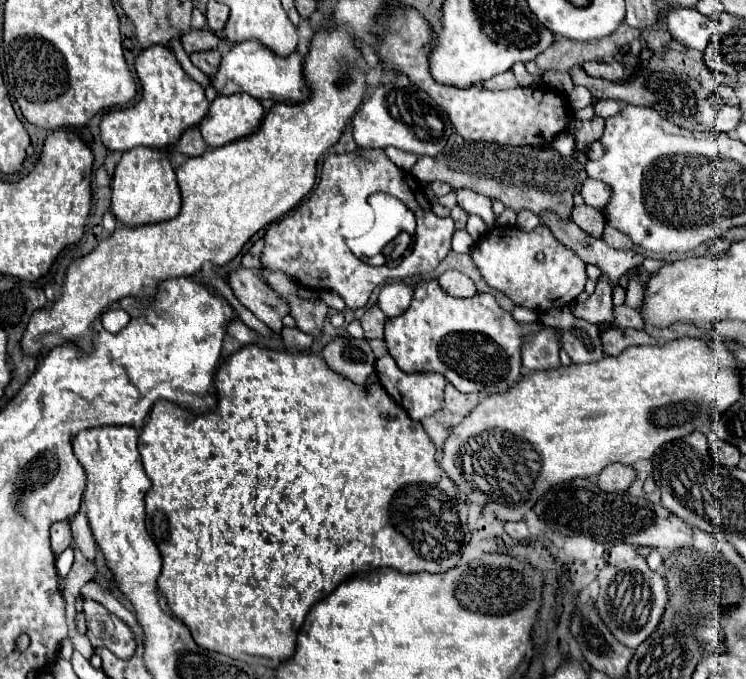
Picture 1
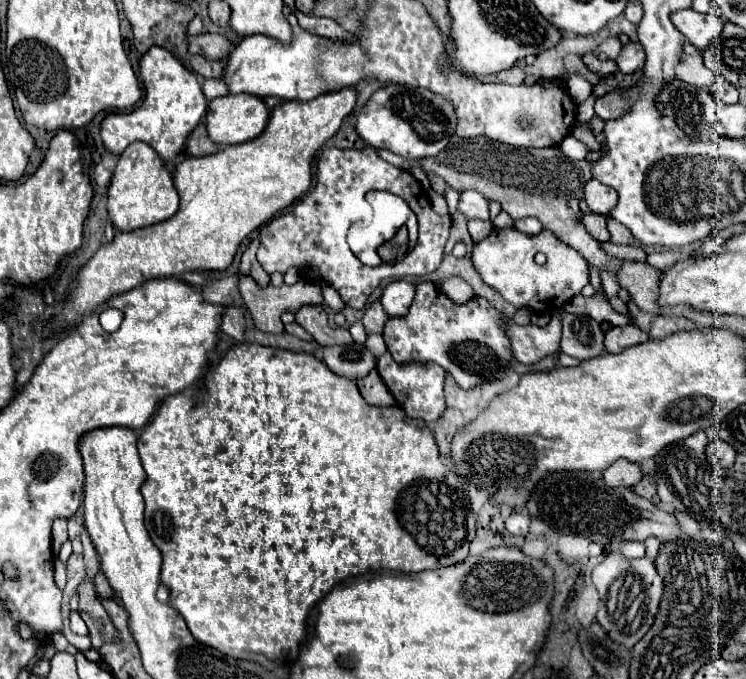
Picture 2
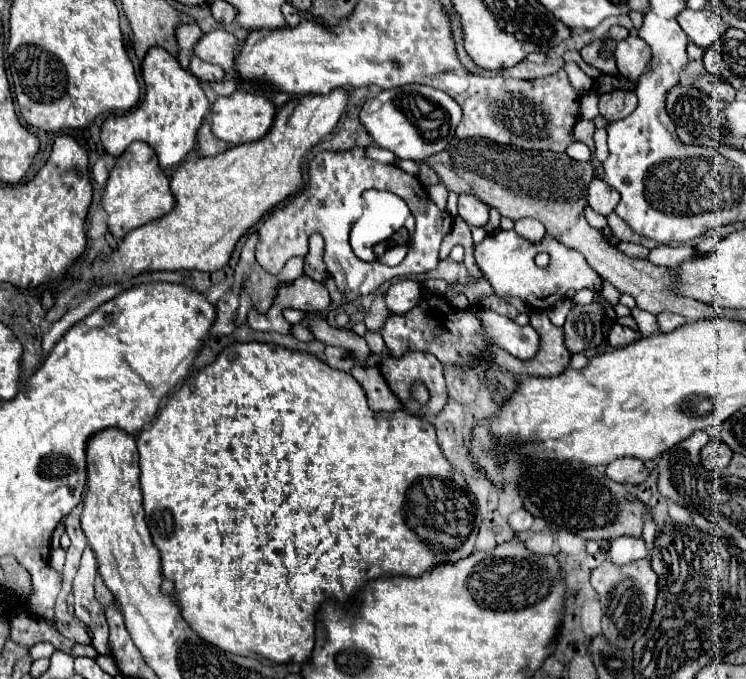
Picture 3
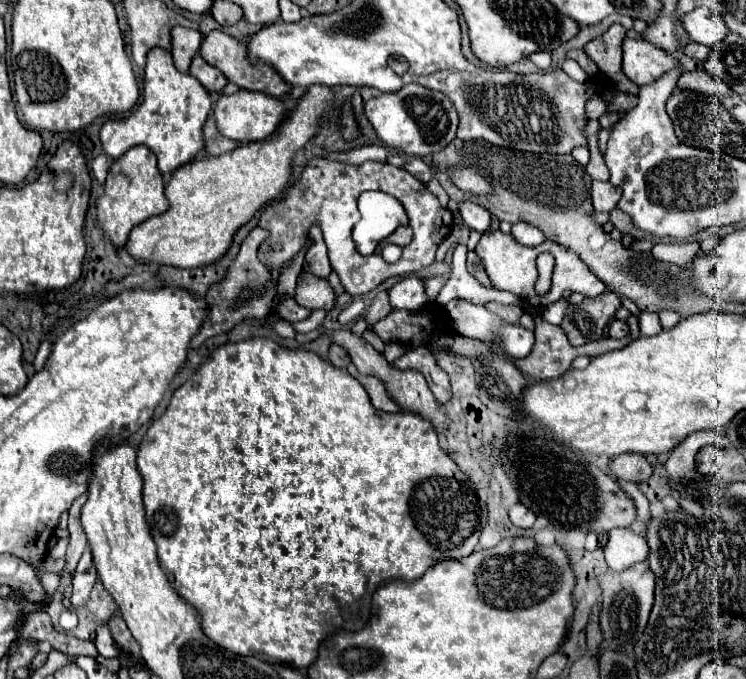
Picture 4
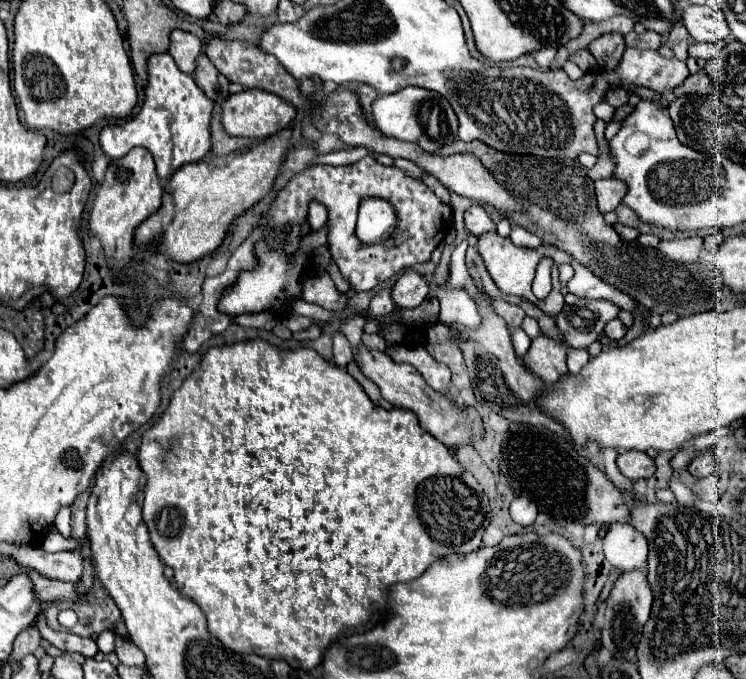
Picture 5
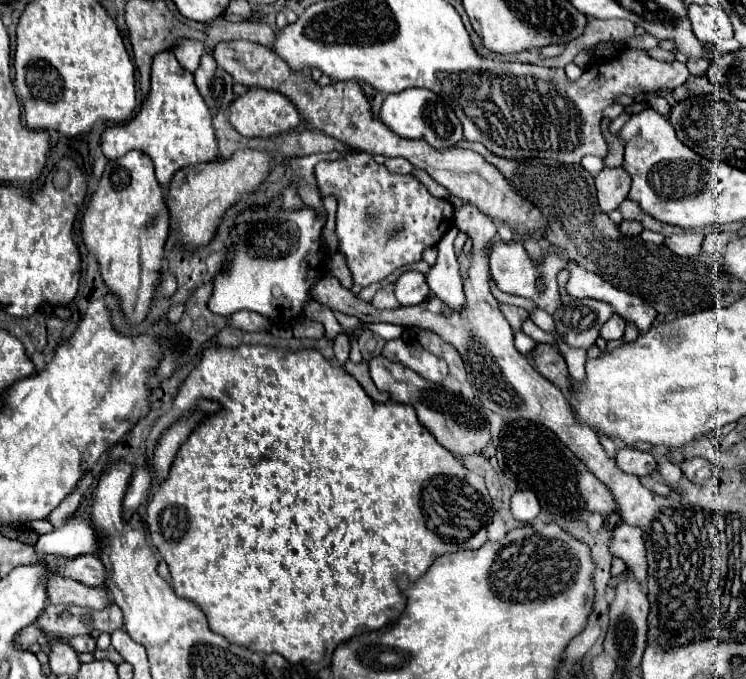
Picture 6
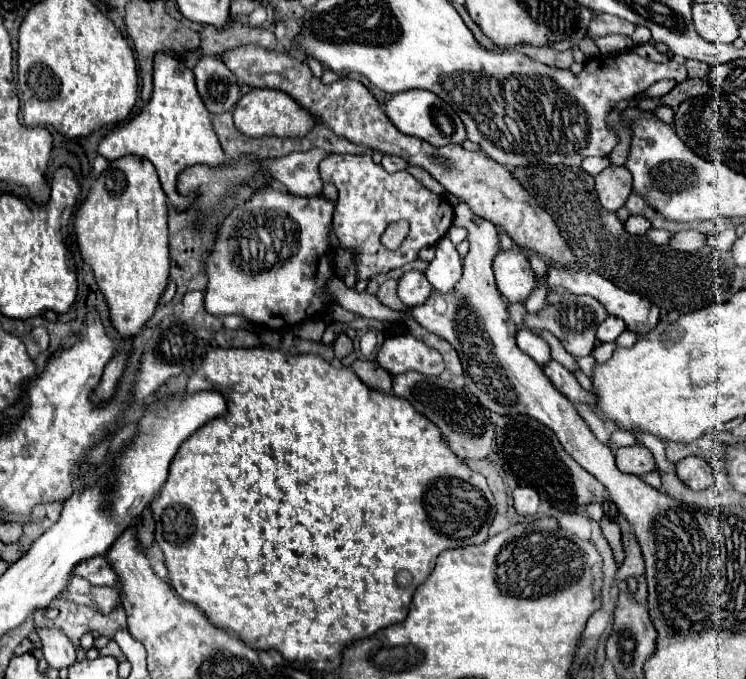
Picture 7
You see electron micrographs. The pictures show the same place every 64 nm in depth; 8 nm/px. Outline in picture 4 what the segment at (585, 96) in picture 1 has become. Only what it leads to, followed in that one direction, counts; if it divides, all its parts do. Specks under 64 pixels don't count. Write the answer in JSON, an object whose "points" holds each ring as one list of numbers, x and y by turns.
{"points":[[566,60,566,62,562,64,562,70,564,70,572,80,576,80,576,82,582,82,582,84,590,82,588,74,586,74,586,72,582,72,582,70,580,70,580,66,578,66,574,60]]}

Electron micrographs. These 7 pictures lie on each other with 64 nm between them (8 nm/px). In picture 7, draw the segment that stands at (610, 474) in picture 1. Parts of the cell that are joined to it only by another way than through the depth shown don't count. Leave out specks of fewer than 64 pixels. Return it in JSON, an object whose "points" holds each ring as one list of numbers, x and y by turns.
{"points":[[630,446,630,448,618,448,616,450,616,464,626,474,644,476,656,470,654,456,644,446]]}

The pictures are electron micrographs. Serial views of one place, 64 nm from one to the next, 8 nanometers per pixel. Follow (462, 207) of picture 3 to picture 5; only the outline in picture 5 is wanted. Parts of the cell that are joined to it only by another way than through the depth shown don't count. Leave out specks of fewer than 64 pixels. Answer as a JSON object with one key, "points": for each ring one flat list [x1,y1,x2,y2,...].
{"points":[[472,206,470,210,466,210,464,212,464,224,466,224,468,232,474,236,480,236,484,232,494,230,494,222,482,206]]}

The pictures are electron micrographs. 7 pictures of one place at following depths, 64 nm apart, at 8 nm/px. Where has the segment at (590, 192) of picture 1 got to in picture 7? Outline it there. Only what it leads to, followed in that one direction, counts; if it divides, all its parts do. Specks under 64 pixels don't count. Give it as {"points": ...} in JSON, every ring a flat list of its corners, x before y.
{"points":[[608,166,596,176,596,192,600,204,606,210,616,212,632,192,632,174,624,166]]}

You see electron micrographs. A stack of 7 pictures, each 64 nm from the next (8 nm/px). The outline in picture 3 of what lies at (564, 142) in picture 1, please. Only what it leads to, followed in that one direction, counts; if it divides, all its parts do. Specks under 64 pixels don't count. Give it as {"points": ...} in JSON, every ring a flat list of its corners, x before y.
{"points":[[572,142,568,148,566,148,566,154,572,158,572,160,590,160,592,152,586,144,582,142]]}

